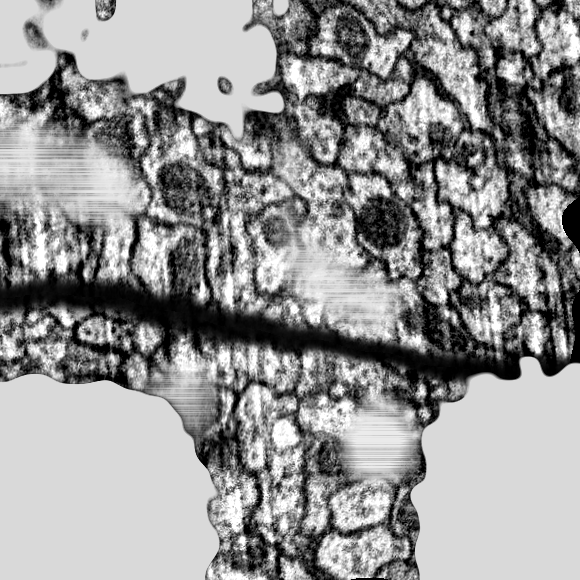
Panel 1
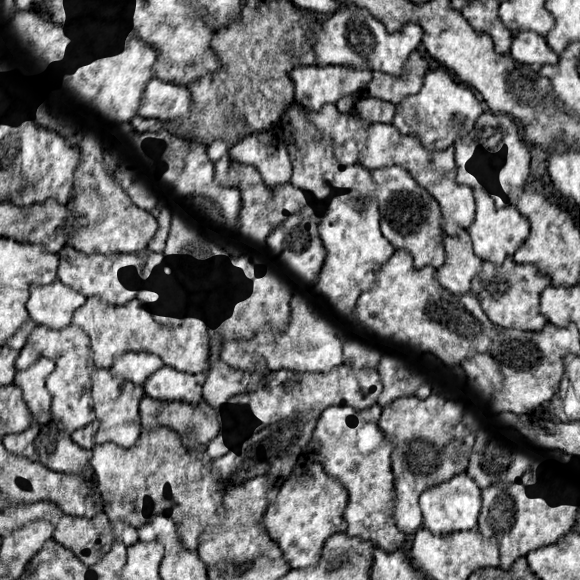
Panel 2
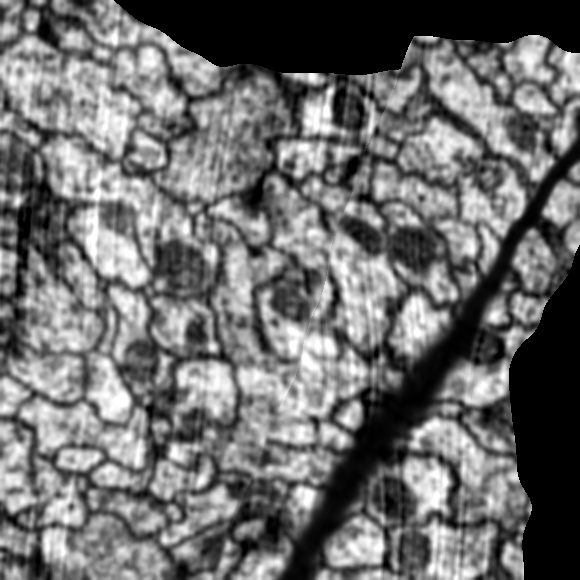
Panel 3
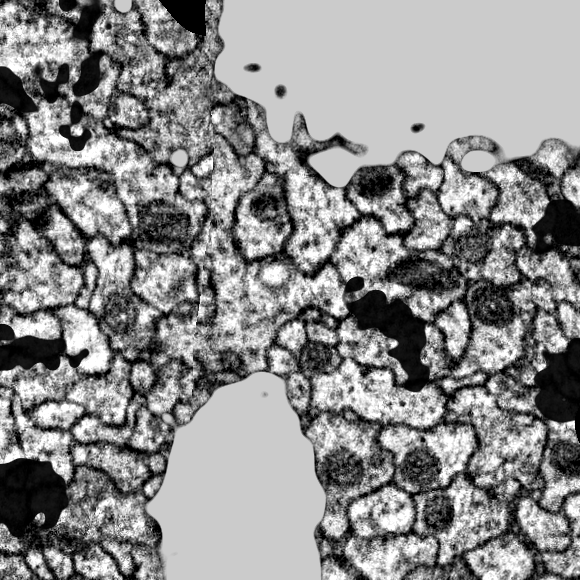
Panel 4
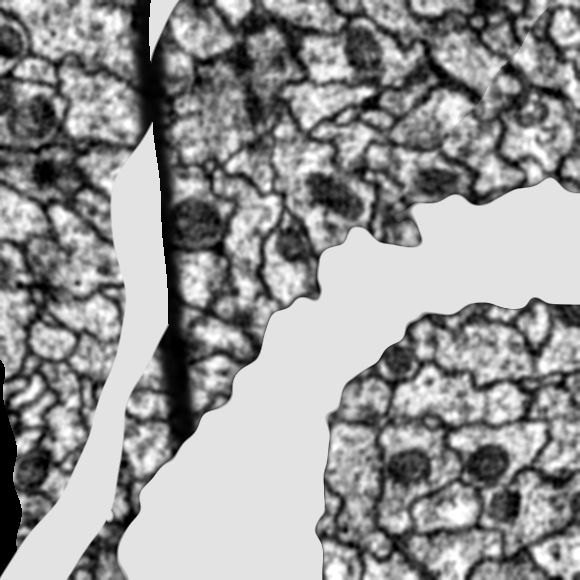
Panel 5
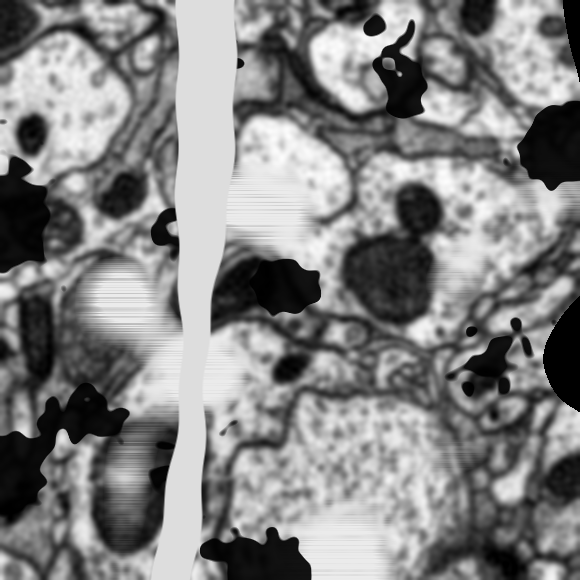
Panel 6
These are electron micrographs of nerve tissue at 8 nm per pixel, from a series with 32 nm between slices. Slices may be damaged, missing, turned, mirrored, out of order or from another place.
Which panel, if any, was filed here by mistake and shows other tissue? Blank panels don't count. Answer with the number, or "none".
6

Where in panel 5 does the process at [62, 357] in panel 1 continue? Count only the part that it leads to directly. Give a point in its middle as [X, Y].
[147, 444]

